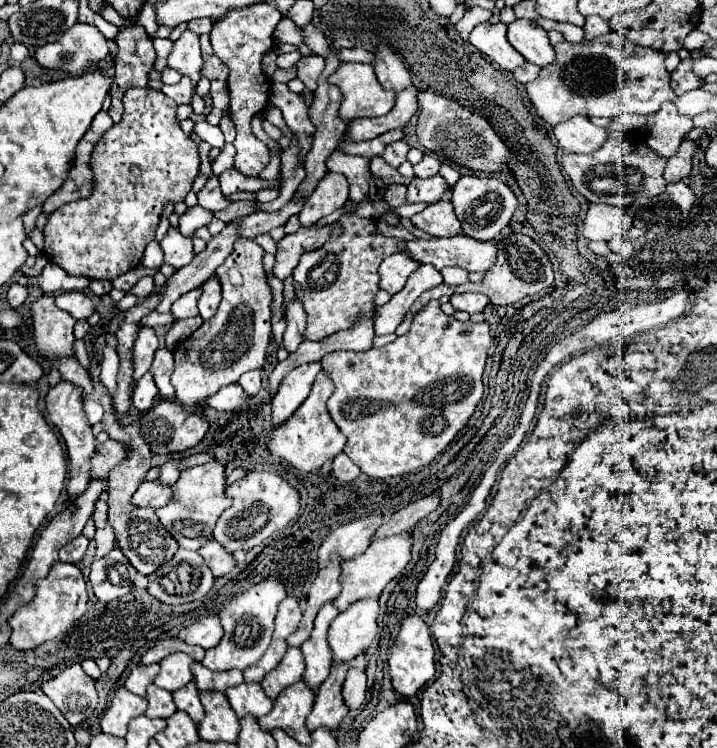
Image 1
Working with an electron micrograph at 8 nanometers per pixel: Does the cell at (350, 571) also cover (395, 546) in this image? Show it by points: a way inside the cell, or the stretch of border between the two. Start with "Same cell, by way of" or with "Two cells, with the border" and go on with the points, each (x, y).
Same cell, by way of (374, 568)

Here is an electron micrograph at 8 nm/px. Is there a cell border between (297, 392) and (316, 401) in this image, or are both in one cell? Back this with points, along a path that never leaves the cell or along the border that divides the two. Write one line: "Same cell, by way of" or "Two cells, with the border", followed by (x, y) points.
Two cells, with the border (274, 427), (283, 426), (295, 414), (297, 408), (309, 396), (315, 378), (322, 371)

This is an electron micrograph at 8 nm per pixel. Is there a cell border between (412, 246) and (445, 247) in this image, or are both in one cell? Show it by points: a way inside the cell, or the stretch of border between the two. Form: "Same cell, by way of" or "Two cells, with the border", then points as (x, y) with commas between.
Same cell, by way of (429, 246)

